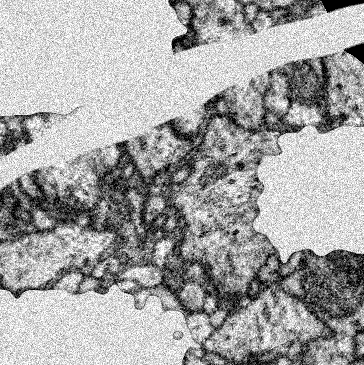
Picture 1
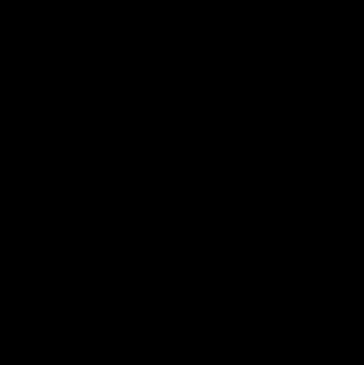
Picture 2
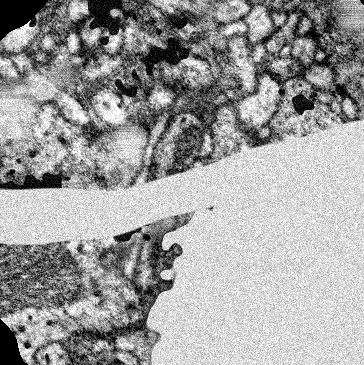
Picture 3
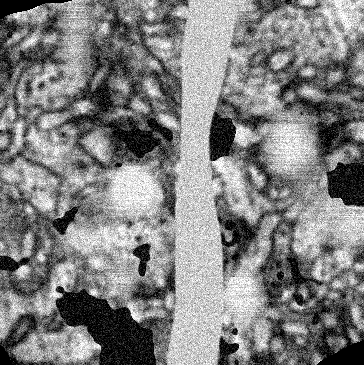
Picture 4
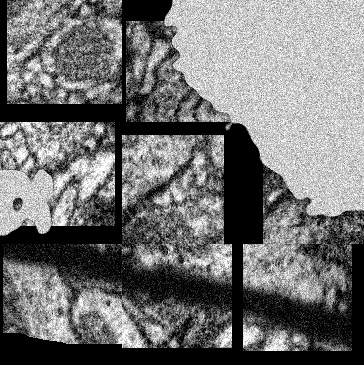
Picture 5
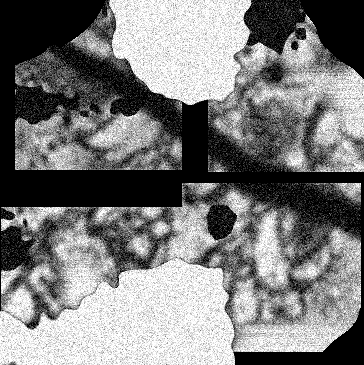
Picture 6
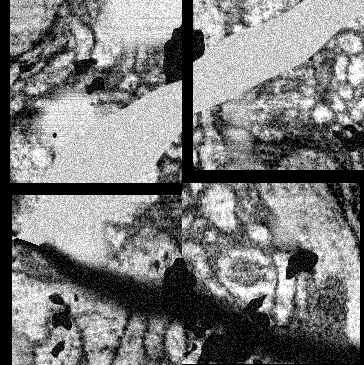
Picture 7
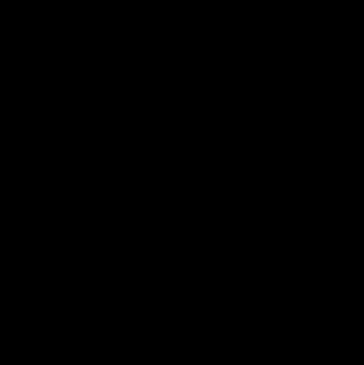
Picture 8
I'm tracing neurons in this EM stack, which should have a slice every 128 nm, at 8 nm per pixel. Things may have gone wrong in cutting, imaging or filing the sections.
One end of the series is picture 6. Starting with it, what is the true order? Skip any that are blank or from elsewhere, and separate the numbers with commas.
6, 3, 5, 4, 7, 1

